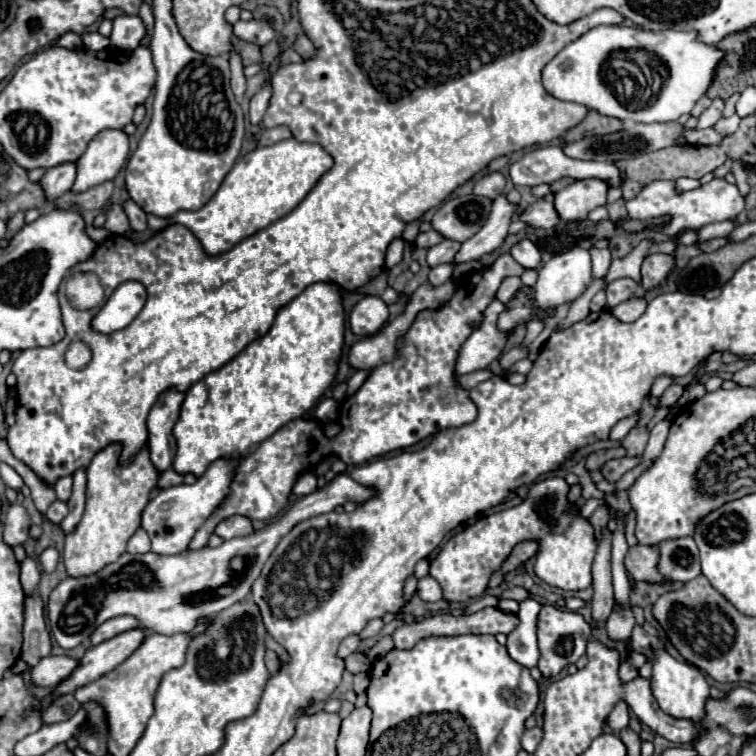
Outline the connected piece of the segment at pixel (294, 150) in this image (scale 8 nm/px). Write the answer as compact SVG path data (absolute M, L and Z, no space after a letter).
M295 138L277 142L273 146L255 148L233 166L219 190L203 208L195 212L181 210L170 218L148 214L148 228L159 231L171 224L183 224L197 236L197 240L209 256L221 254L227 248L241 242L243 238L255 234L257 230L263 230L277 218L289 214L301 202L301 198L309 194L317 178L321 178L321 174L325 174L325 170L329 170L331 164L333 158L329 158L329 154L321 150L321 146L299 142Z

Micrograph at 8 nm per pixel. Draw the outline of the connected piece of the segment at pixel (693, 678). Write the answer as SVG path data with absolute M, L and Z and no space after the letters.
M657 650L651 656L651 660L653 660L653 674L651 674L653 696L657 698L659 708L673 718L685 718L691 720L695 726L699 726L705 718L705 702L709 700L709 684L703 672L695 666L675 660L671 654L663 650Z

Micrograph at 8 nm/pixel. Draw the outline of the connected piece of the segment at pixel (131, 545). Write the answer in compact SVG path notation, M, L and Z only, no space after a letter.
M137 528L137 532L127 542L127 552L143 554L143 552L149 552L149 550L151 550L151 542L149 542L147 532L143 528Z

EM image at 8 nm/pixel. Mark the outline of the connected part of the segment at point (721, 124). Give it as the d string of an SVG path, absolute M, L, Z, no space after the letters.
M733 114L731 118L721 118L717 124L715 124L715 130L719 132L719 134L733 134L733 130L737 130L737 126L739 126L739 116L737 114Z

